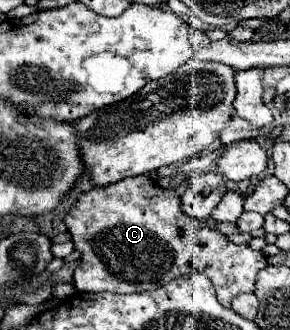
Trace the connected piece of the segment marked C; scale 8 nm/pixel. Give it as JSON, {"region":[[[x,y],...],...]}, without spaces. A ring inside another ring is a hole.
{"region":[[[148,175],[82,193],[76,205],[64,215],[64,223],[76,249],[86,255],[74,273],[74,285],[80,293],[148,291],[198,269],[214,283],[218,301],[230,307],[232,297],[254,291],[256,273],[268,265],[260,251],[236,245],[218,231],[200,227],[196,219],[184,215],[176,193],[162,189]]]}

